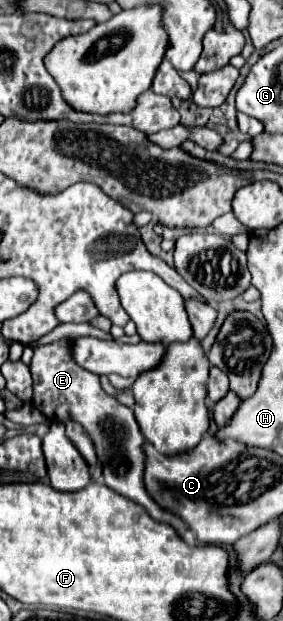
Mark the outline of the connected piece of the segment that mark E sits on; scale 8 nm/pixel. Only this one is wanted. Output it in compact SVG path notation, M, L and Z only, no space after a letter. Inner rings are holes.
M62 338L33 349L30 372L34 378L34 406L50 420L54 418L62 424L70 420L78 422L96 446L96 456L106 478L104 484L108 484L114 492L126 496L128 500L144 506L154 520L170 524L183 536L187 530L185 523L172 512L160 508L144 490L144 436L136 424L132 410L102 390L98 374L92 374L76 364L76 360L72 358L72 342L72 338Z

